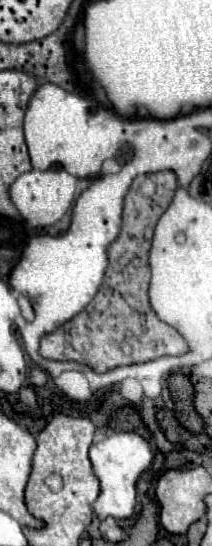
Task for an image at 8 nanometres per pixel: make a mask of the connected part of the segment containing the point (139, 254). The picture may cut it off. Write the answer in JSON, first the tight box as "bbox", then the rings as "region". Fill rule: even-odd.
{"bbox":[40,170,188,372],"region":[[[172,170],[134,178],[132,188],[124,200],[122,232],[108,250],[110,264],[108,264],[104,282],[98,294],[94,296],[94,300],[80,314],[64,322],[52,334],[42,336],[40,354],[44,358],[76,360],[92,366],[96,372],[106,372],[116,366],[148,362],[166,354],[182,356],[188,352],[184,338],[152,312],[152,306],[148,300],[150,242],[152,242],[154,226],[158,218],[164,214],[164,210],[168,208],[168,204],[172,202],[176,188],[178,188],[178,180]],[[148,178],[156,186],[152,196],[142,194],[142,182],[148,182]]]}

